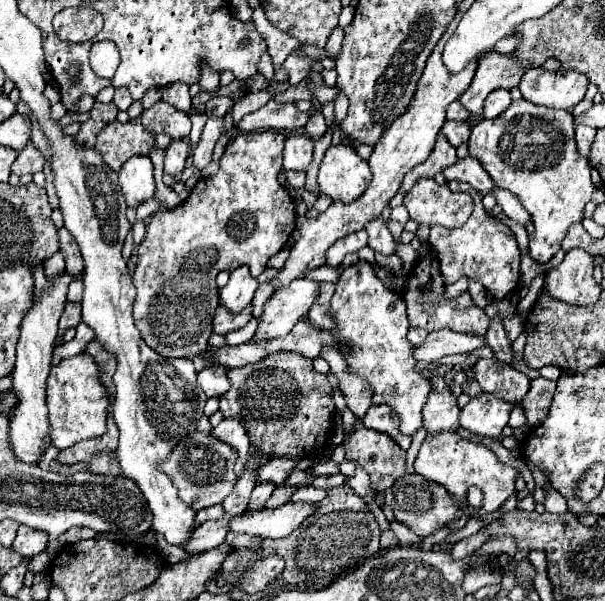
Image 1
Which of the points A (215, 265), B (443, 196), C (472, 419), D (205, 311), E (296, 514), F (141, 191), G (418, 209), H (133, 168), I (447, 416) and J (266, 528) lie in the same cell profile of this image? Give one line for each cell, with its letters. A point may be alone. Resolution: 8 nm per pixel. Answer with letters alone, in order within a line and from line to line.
A D
B G
C
E J
F H
I

